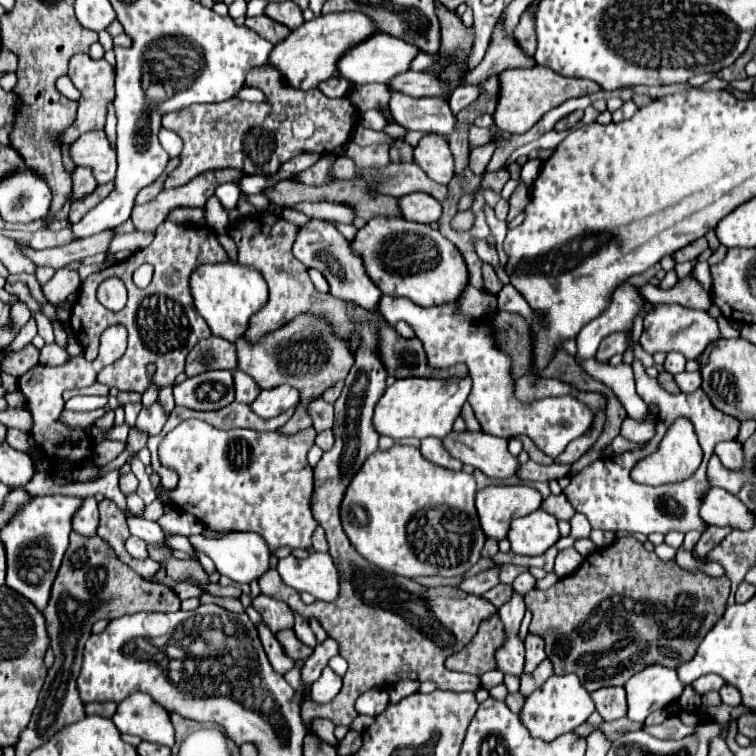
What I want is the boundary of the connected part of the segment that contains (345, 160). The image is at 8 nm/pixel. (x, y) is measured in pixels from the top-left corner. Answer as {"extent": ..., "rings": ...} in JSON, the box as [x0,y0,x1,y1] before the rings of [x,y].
{"extent":[333,155,357,179],"rings":[[[341,155],[335,161],[335,165],[333,165],[333,173],[335,173],[337,179],[353,179],[355,173],[357,173],[357,169],[355,169],[355,163],[351,161],[351,157]]]}

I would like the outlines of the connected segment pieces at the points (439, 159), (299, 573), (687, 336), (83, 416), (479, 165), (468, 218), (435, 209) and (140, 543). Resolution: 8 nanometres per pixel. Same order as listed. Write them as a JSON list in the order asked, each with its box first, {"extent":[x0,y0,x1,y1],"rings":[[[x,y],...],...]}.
[{"extent":[415,133,455,185],"rings":[[[427,133],[415,147],[415,163],[433,181],[447,185],[455,175],[455,159],[449,149],[449,141],[441,135]]]},{"extent":[277,551,339,601],"rings":[[[313,551],[303,561],[289,555],[279,559],[277,571],[283,583],[299,593],[307,591],[321,601],[335,601],[339,597],[339,573],[329,553]]]},{"extent":[641,305,721,359],"rings":[[[655,305],[649,315],[645,317],[645,329],[641,333],[641,347],[647,353],[671,353],[671,351],[679,351],[685,355],[685,359],[699,359],[701,353],[715,341],[721,339],[721,331],[717,321],[705,313],[705,311],[697,311],[697,309],[687,309],[681,305]]]},{"extent":[61,409,105,429],"rings":[[[97,409],[97,411],[91,411],[91,413],[77,413],[77,411],[65,411],[61,415],[61,421],[65,425],[69,425],[71,429],[85,429],[85,427],[91,427],[93,421],[97,417],[101,417],[105,411],[103,409]]]},{"extent":[469,141,497,175],"rings":[[[489,141],[489,145],[483,145],[483,147],[475,147],[471,151],[471,157],[469,157],[469,167],[475,175],[481,175],[489,163],[489,159],[493,157],[495,153],[495,147],[497,143],[495,141]]]},{"extent":[453,211,473,231],"rings":[[[463,211],[463,213],[459,213],[459,215],[453,219],[453,227],[455,227],[455,229],[467,231],[471,225],[473,225],[473,213],[471,213],[471,211]]]},{"extent":[399,193,441,223],"rings":[[[411,193],[399,199],[401,213],[405,219],[415,223],[435,223],[441,219],[441,203],[427,193]]]},{"extent":[125,537,149,559],"rings":[[[129,537],[129,541],[125,541],[125,549],[131,557],[137,557],[137,559],[145,559],[149,557],[147,553],[147,547],[145,547],[145,541],[139,539],[139,537]]]}]

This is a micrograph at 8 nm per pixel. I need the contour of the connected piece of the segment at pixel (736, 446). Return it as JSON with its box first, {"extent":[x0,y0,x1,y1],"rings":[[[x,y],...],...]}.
{"extent":[715,441,743,469],"rings":[[[723,441],[715,447],[715,453],[719,455],[721,463],[729,469],[739,469],[741,461],[743,461],[743,453],[741,453],[741,443],[739,441]]]}

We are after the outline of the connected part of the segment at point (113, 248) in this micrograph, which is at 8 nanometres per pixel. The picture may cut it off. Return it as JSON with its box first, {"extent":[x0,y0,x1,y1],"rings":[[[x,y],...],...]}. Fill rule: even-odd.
{"extent":[105,231,153,263],"rings":[[[133,231],[127,235],[117,235],[111,245],[109,245],[109,253],[105,257],[107,263],[115,263],[115,253],[129,249],[129,251],[137,251],[143,249],[145,245],[149,245],[153,241],[153,233],[141,233],[141,231]]]}

